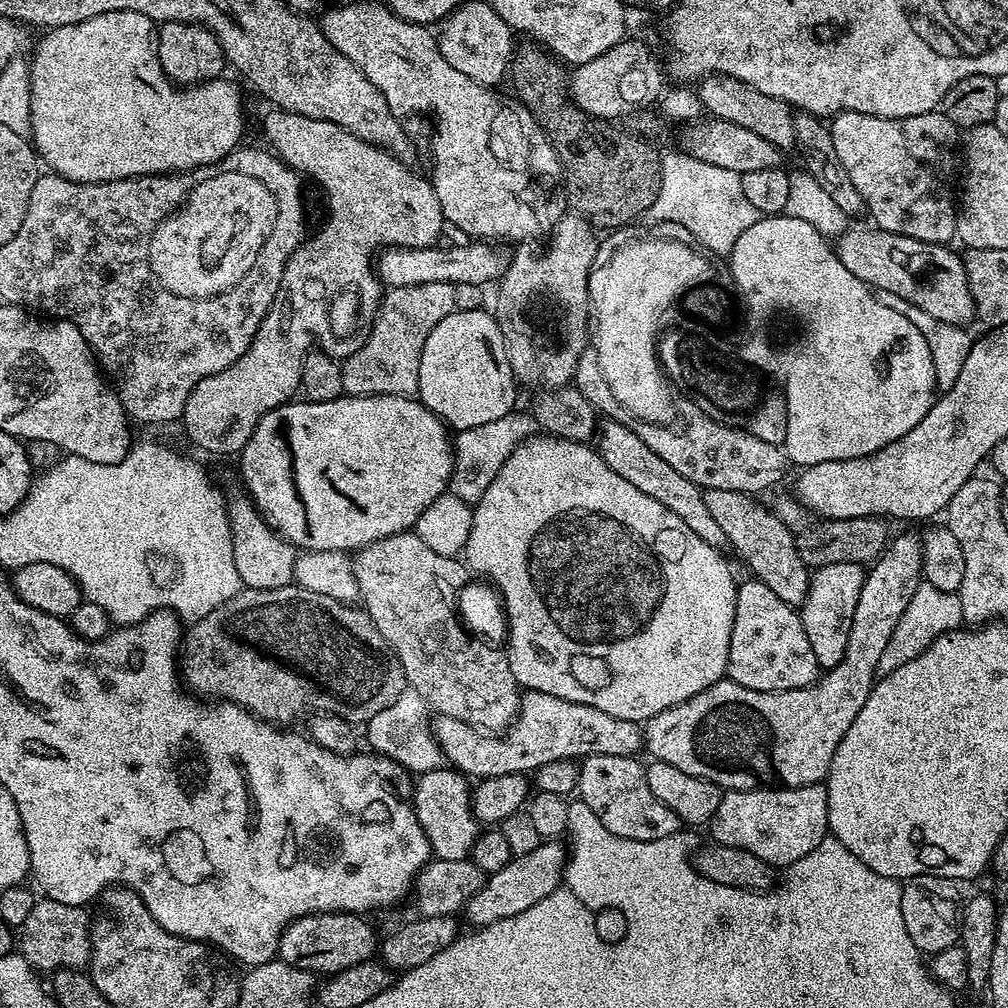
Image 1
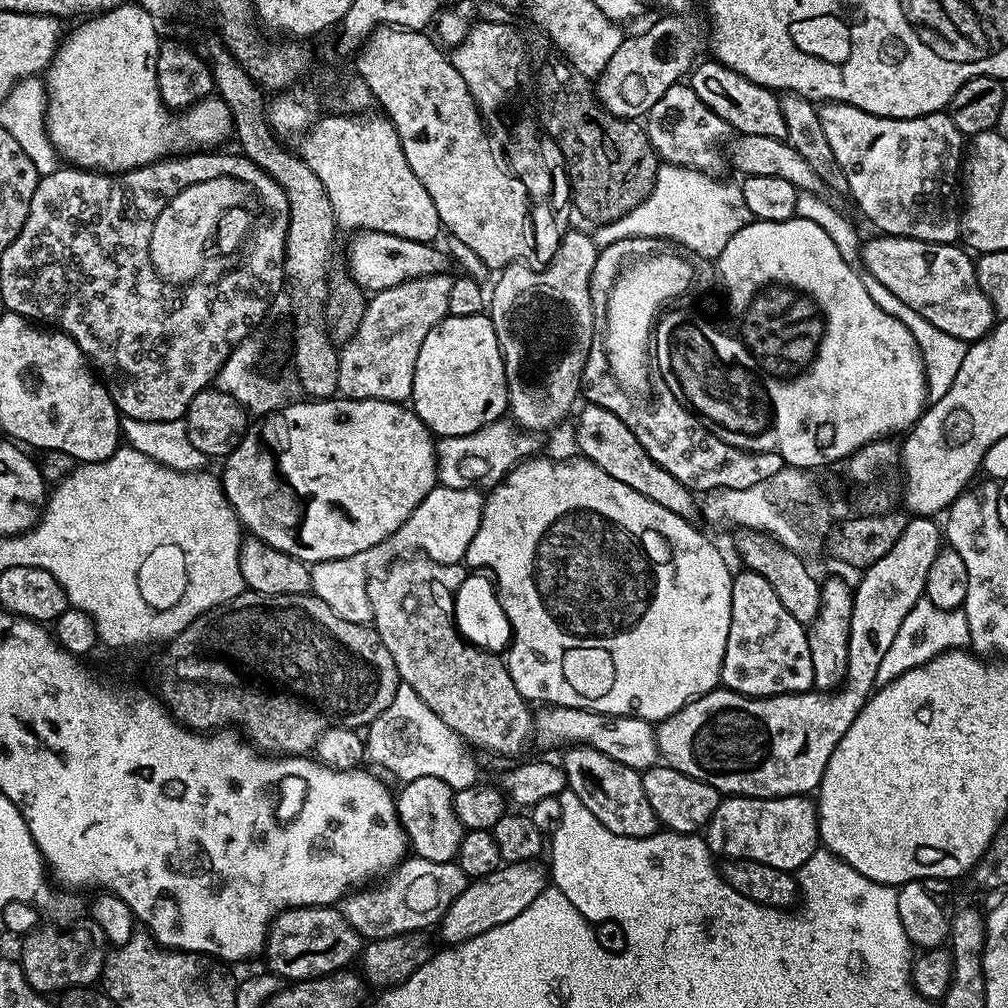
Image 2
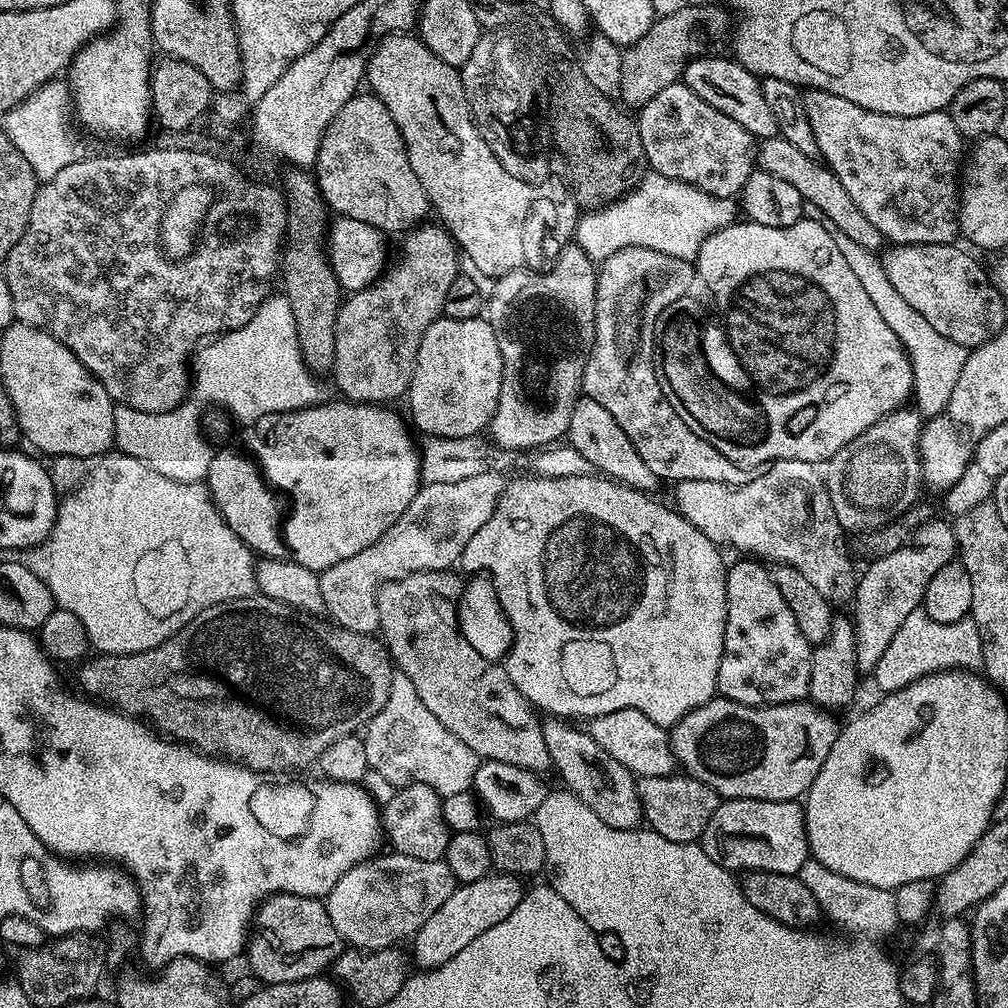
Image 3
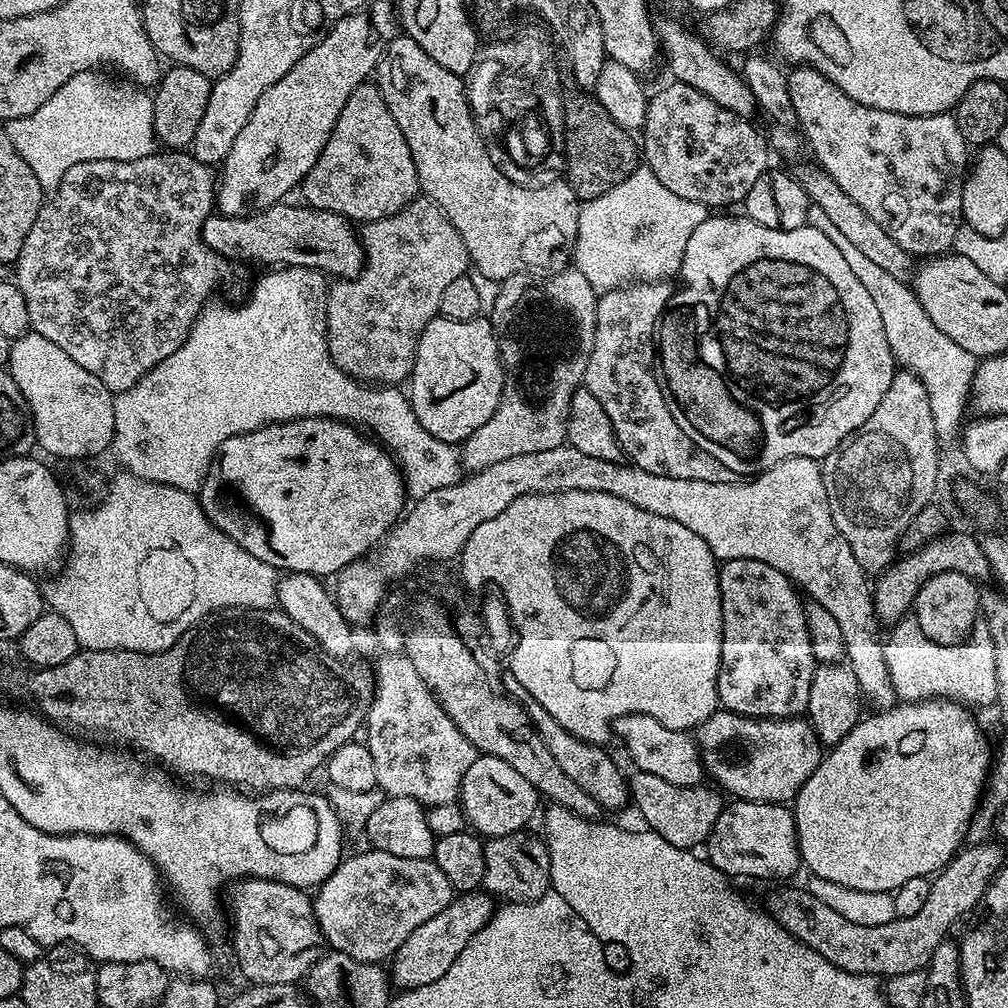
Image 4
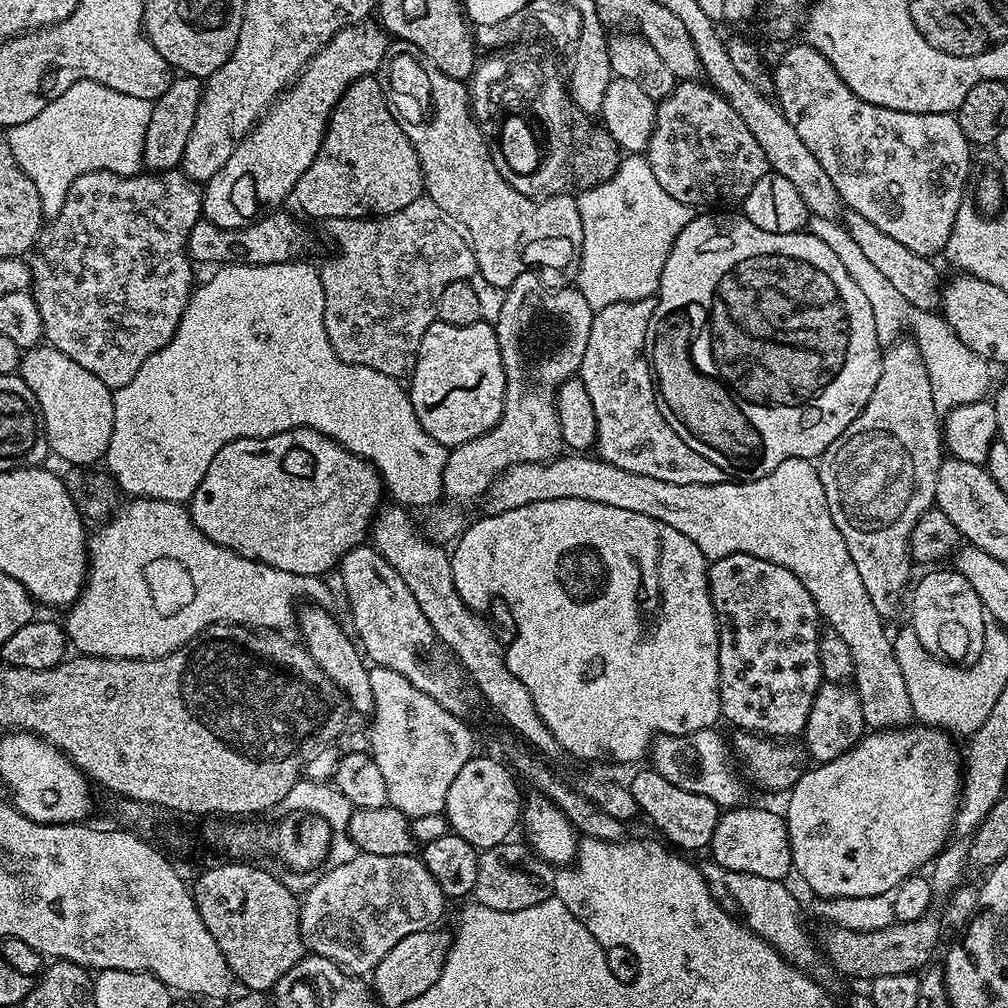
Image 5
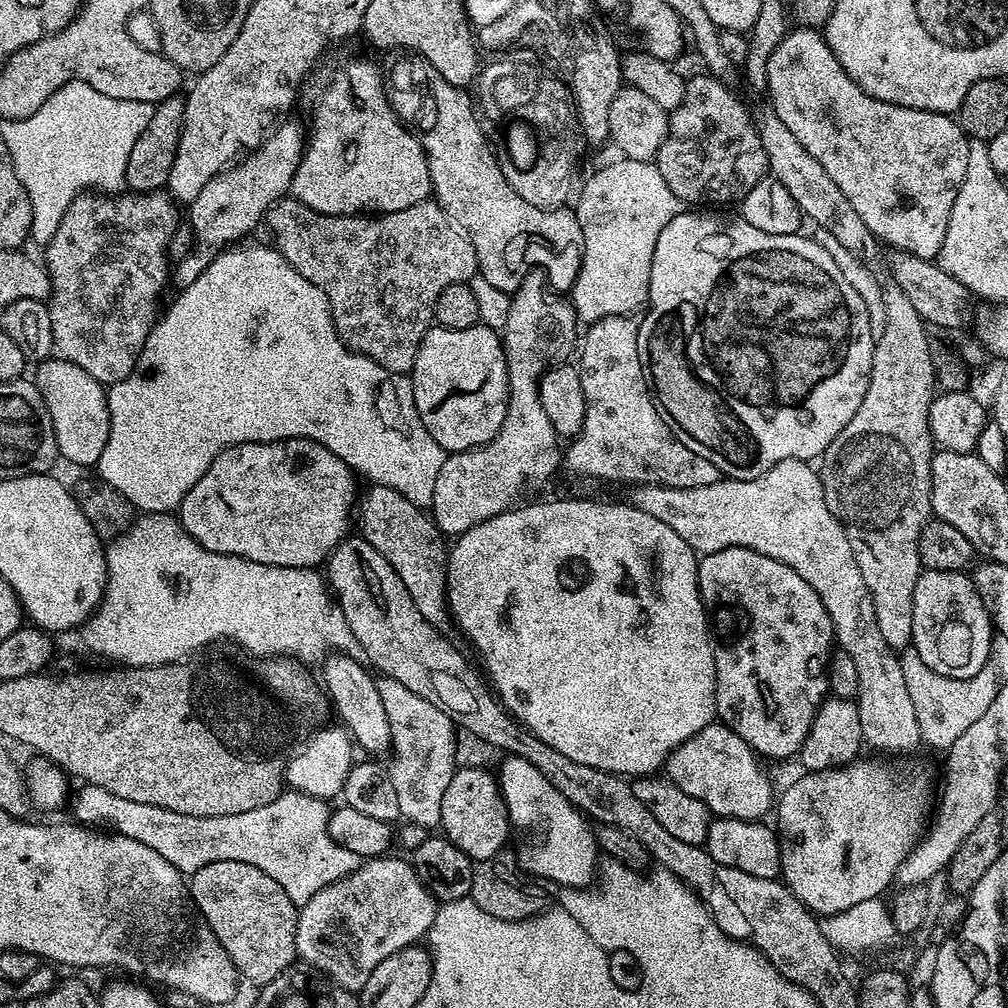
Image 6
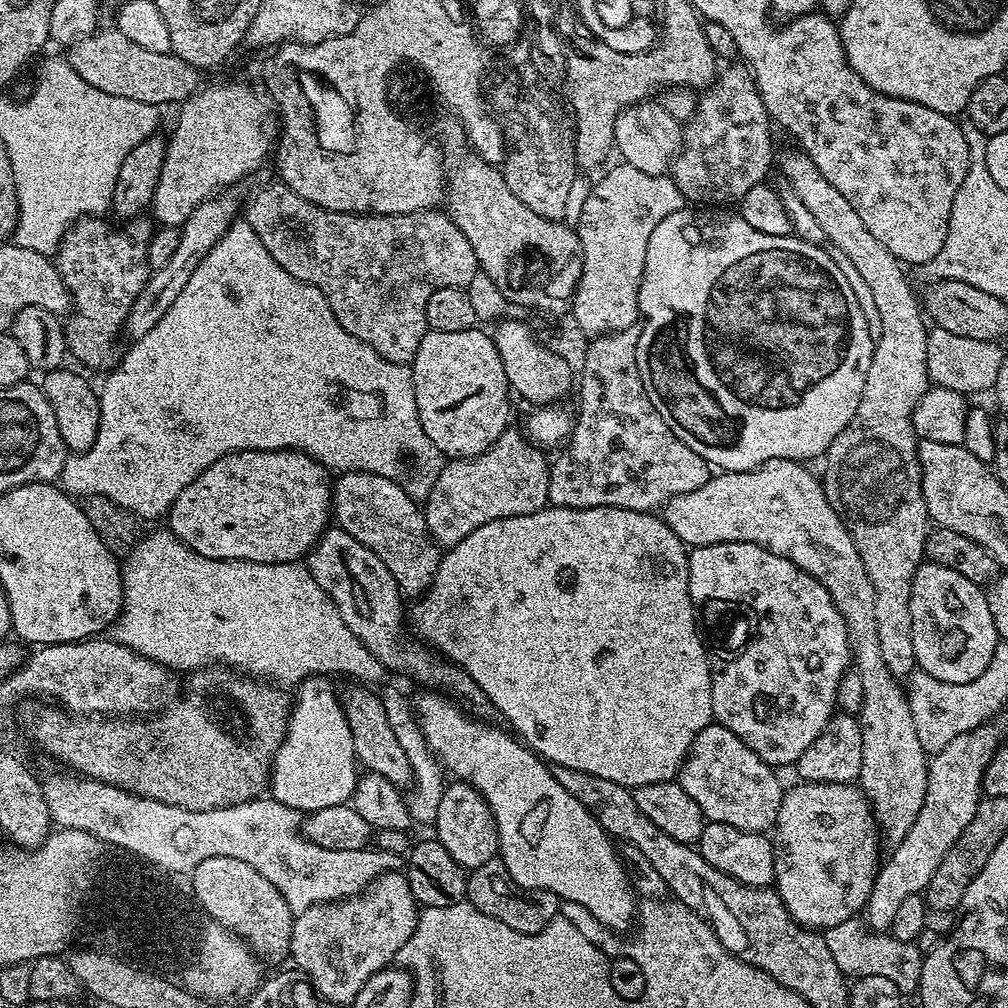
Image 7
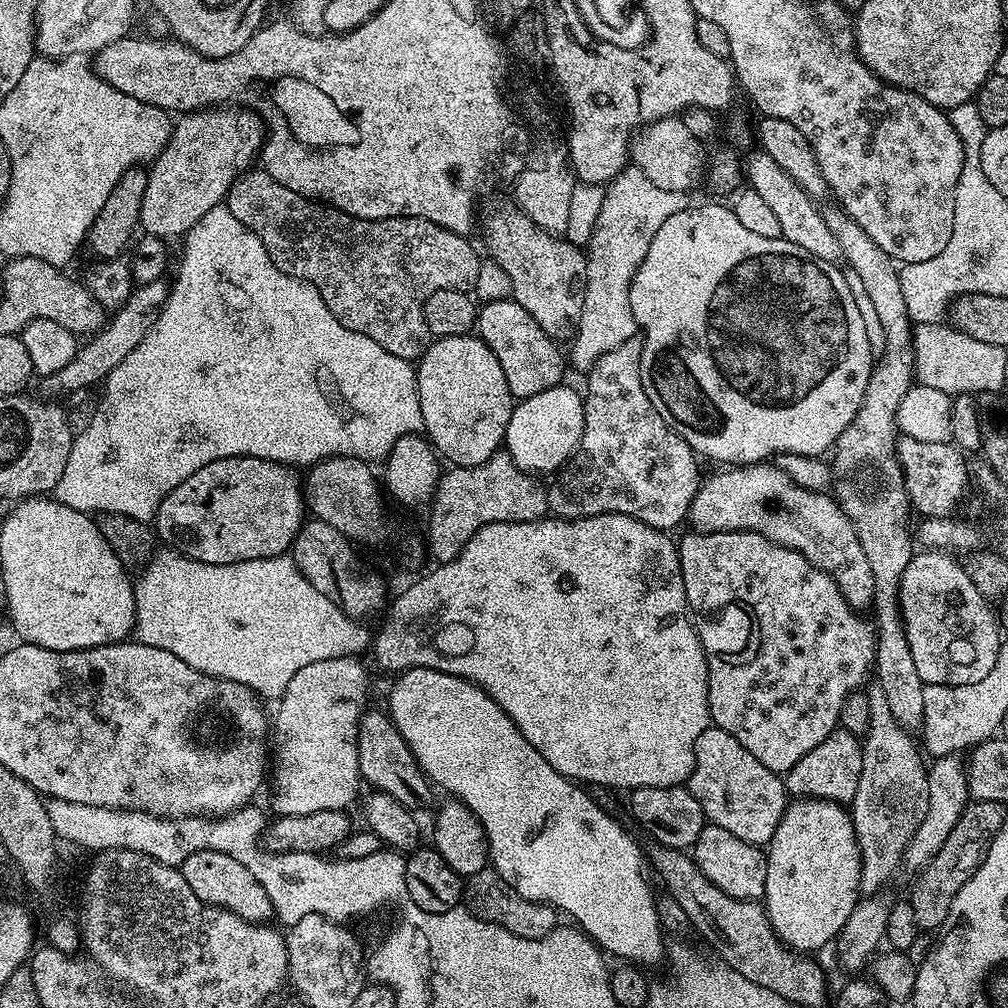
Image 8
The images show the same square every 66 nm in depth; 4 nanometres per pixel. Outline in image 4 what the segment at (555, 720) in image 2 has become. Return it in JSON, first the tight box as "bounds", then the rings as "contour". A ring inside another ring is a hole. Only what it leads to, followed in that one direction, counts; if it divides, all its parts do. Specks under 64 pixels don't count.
{"bounds":[614,714,705,786],"contour":[[[646,714],[637,716],[620,716],[614,721],[614,732],[624,739],[628,747],[628,756],[636,763],[635,767],[646,774],[658,774],[673,786],[697,786],[700,779],[705,779],[704,763],[700,760],[700,749],[688,732],[670,730],[670,726],[662,726],[654,718]]]}

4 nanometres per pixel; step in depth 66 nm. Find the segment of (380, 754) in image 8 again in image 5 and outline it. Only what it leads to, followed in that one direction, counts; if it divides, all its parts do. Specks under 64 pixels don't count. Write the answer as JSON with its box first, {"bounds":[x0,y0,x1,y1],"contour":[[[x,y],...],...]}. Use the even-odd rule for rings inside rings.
{"bounds":[298,606,375,713],"contour":[[[324,606],[308,607],[312,608],[302,609],[303,607],[301,607],[298,612],[298,624],[300,620],[301,632],[299,635],[302,637],[304,647],[312,655],[321,672],[324,672],[326,678],[330,678],[332,685],[342,693],[347,707],[353,713],[371,713],[375,704],[373,691],[370,690],[370,668],[358,647],[357,641],[349,633],[349,637],[344,633],[339,622],[324,609]]]}

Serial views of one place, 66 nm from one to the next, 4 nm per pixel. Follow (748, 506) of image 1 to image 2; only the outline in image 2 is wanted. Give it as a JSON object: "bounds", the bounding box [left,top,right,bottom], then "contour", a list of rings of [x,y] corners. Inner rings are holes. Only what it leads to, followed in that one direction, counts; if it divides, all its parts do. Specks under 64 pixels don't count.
{"bounds":[735,530,821,626],"contour":[[[740,530],[735,533],[736,552],[740,555],[740,560],[745,569],[754,574],[762,574],[770,586],[774,586],[774,594],[786,606],[786,610],[798,622],[805,626],[810,626],[820,609],[820,585],[821,581],[816,580],[814,573],[808,569],[809,561],[805,557],[794,554],[786,550],[773,536],[768,536],[765,532],[750,532]]]}

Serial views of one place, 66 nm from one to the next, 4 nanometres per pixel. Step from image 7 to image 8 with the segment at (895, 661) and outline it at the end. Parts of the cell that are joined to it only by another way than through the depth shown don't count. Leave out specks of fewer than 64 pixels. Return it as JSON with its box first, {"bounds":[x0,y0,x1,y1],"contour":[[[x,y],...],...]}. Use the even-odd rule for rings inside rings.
{"bounds":[823,211,925,730],"contour":[[[835,211],[823,213],[825,222],[831,234],[834,234],[835,241],[839,243],[843,263],[852,268],[862,282],[859,291],[870,298],[870,306],[874,306],[874,314],[878,314],[884,346],[875,361],[858,414],[836,439],[830,456],[831,491],[846,518],[850,518],[858,534],[858,542],[862,542],[866,562],[870,562],[870,570],[874,574],[875,681],[896,721],[903,728],[920,730],[924,726],[922,690],[925,682],[918,678],[914,658],[910,655],[910,642],[906,642],[899,601],[900,579],[914,555],[914,532],[910,524],[908,528],[910,505],[895,449],[898,439],[896,411],[902,398],[914,384],[913,353],[910,351],[913,347],[914,321],[909,318],[906,300],[902,298],[897,261],[888,256],[886,250],[882,250],[874,242],[874,238],[870,238],[870,234],[866,234],[866,230],[862,230],[862,226],[858,226],[858,222],[854,222],[854,218],[850,218],[847,212]]]}

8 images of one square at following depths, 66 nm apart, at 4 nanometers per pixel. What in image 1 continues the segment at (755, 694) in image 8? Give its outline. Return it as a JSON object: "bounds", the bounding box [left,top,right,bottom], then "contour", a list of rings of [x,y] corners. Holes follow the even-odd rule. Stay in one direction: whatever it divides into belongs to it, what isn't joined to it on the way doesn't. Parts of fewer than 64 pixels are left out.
{"bounds":[726,578,818,692],"contour":[[[748,578],[745,584],[743,581],[736,590],[726,676],[738,686],[759,692],[804,688],[818,679],[814,650],[810,650],[810,638],[806,638],[799,611],[755,578]]]}

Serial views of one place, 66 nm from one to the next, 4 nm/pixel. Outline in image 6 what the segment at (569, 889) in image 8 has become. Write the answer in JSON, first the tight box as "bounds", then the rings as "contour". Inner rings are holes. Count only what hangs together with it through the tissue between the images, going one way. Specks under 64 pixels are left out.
{"bounds":[498,754,598,889],"contour":[[[511,754],[503,757],[498,771],[500,793],[508,808],[511,839],[516,840],[514,851],[520,867],[556,886],[583,889],[593,883],[598,872],[598,845],[589,817],[566,799],[526,758]]]}

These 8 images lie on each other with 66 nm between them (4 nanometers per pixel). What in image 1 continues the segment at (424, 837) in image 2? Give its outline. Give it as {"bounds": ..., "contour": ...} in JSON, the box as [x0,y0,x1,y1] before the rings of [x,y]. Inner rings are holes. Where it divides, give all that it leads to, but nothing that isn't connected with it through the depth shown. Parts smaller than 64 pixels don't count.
{"bounds":[410,766,482,860],"contour":[[[441,766],[415,777],[410,792],[412,809],[432,847],[432,856],[438,860],[466,860],[482,828],[472,813],[472,793],[469,777],[451,766]]]}

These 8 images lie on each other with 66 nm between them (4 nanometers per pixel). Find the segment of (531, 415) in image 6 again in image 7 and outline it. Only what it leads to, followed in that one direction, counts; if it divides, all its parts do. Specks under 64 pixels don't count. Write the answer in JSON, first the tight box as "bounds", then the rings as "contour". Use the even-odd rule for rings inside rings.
{"bounds":[422,426,550,549],"contour":[[[509,426],[500,437],[493,442],[490,450],[478,454],[474,458],[461,460],[449,459],[445,463],[442,474],[434,482],[434,490],[430,490],[428,499],[422,507],[426,526],[441,549],[453,548],[466,534],[470,534],[478,526],[486,526],[486,522],[494,522],[498,518],[514,518],[522,514],[534,514],[538,510],[549,507],[548,491],[550,490],[550,460],[544,456],[537,445],[531,443],[523,431],[516,426]]]}

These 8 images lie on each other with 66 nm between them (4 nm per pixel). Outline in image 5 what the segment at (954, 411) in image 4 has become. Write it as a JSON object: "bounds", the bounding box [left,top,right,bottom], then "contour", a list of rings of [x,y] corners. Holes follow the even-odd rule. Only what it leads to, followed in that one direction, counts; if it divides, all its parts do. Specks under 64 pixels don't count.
{"bounds":[807,215,993,416],"contour":[[[809,215],[807,231],[813,236],[822,238],[830,250],[838,258],[842,266],[846,266],[848,279],[854,282],[862,294],[866,294],[866,302],[870,302],[870,314],[872,315],[872,328],[878,330],[878,342],[882,346],[896,343],[903,328],[909,328],[911,339],[916,341],[918,350],[922,354],[922,362],[926,366],[926,374],[930,374],[930,394],[933,395],[934,408],[941,416],[945,416],[959,405],[966,405],[972,401],[983,399],[992,380],[993,369],[989,361],[982,359],[954,330],[944,321],[943,315],[935,311],[927,312],[918,310],[894,290],[894,285],[883,276],[870,262],[866,262],[866,254],[858,247],[858,242],[850,238],[848,231],[844,229],[843,223],[837,219],[818,218]]]}

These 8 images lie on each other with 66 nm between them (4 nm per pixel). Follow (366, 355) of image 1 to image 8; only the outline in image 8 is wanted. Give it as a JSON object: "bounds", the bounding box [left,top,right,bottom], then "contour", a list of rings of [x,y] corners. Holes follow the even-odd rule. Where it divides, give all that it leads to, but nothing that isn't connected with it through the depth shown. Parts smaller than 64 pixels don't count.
{"bounds":[226,170,482,361],"contour":[[[249,170],[237,178],[228,187],[226,207],[266,246],[266,254],[270,254],[270,262],[278,270],[310,282],[320,291],[326,306],[330,306],[330,314],[342,326],[374,338],[382,350],[390,350],[390,354],[398,354],[403,360],[419,361],[428,349],[430,337],[424,321],[426,298],[434,290],[472,290],[476,286],[482,256],[472,249],[473,241],[417,216],[363,220],[294,194],[294,190],[286,190],[282,182],[263,170]]]}

